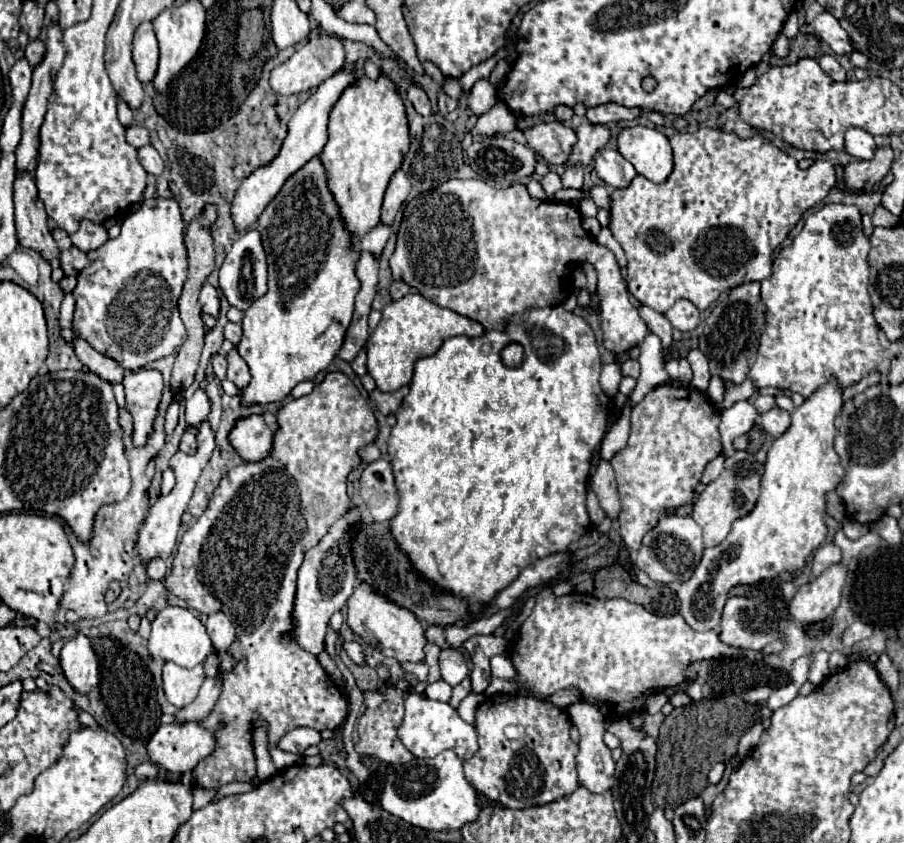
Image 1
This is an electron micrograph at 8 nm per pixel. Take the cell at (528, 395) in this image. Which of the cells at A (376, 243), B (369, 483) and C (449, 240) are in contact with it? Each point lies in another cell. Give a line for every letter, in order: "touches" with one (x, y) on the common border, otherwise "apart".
A: apart
B: touches (396, 489)
C: touches (520, 312)

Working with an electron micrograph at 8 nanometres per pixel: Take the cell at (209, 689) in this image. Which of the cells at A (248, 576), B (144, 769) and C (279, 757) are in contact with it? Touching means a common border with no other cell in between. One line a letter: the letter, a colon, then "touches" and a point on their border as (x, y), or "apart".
A: touches (218, 696)
B: apart
C: apart

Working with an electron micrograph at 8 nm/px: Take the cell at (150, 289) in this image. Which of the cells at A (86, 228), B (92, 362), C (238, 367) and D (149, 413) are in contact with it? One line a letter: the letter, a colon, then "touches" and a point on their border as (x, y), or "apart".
A: touches (98, 246)
B: touches (100, 352)
C: apart
D: touches (135, 369)

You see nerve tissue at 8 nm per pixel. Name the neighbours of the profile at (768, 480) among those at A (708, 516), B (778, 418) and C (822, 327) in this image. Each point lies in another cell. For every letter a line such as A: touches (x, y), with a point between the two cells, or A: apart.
A: touches (743, 515)
B: touches (786, 428)
C: touches (826, 383)

